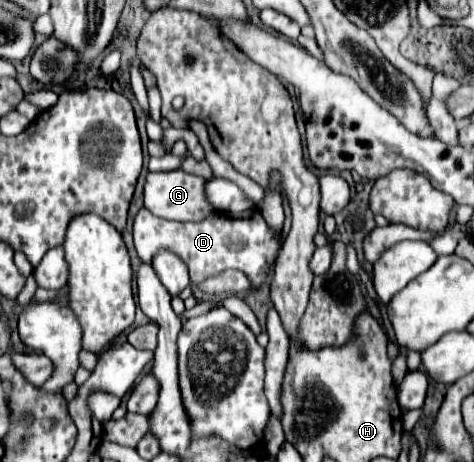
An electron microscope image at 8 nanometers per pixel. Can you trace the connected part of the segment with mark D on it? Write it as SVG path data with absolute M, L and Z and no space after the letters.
M142 208L134 220L134 244L144 262L152 262L158 250L180 254L194 284L204 282L226 268L234 268L242 270L256 290L266 282L270 266L278 256L280 232L272 230L258 210L244 210L238 214L216 212L202 222L176 222L158 218L150 210Z

